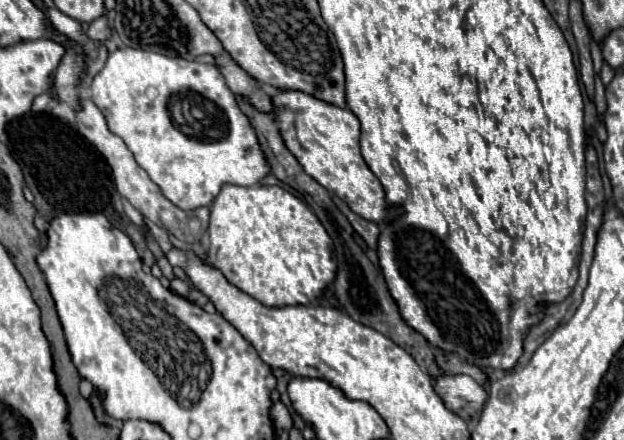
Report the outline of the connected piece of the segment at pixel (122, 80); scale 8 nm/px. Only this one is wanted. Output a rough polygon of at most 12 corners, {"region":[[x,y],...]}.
{"region":[[124,47],[90,95],[184,211],[270,175],[214,65]]}

